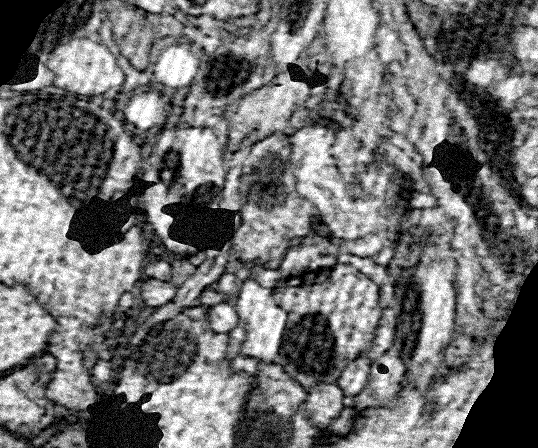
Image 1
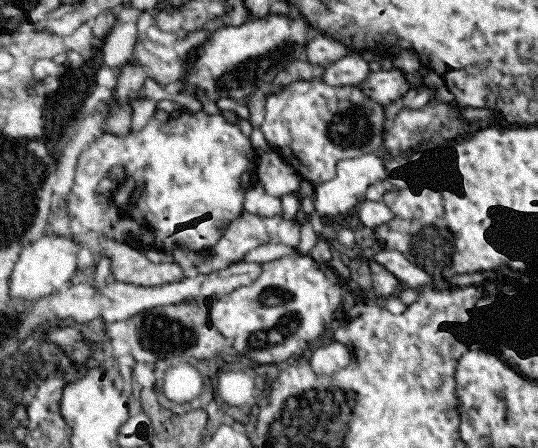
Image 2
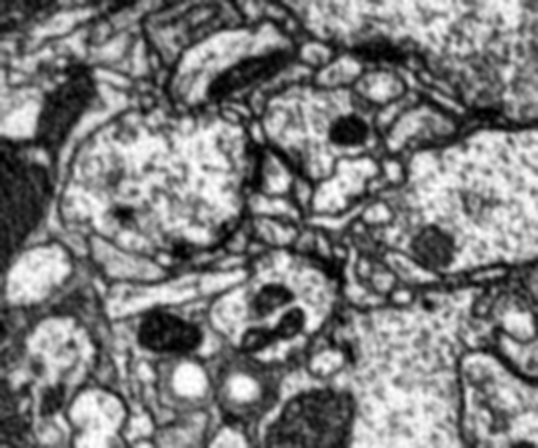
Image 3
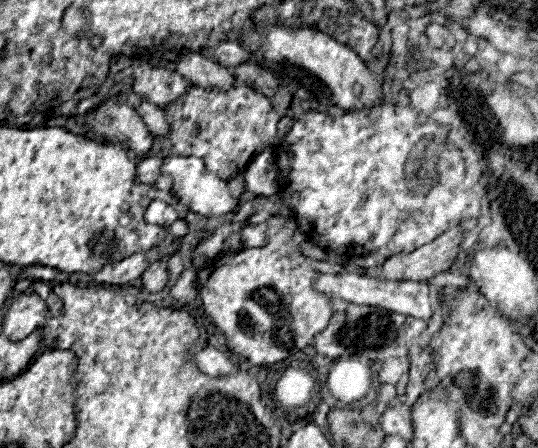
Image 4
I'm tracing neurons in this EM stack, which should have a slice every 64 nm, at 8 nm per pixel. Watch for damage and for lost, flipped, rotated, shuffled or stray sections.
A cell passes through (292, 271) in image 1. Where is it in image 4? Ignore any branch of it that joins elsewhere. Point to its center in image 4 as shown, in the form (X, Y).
(260, 174)

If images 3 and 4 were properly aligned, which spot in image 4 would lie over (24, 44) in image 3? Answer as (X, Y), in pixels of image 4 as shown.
(513, 44)

